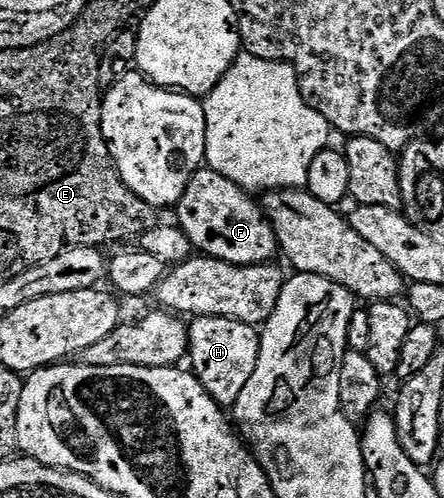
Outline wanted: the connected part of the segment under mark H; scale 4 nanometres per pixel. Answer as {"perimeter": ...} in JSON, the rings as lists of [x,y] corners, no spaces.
{"perimeter":[[[219,316],[193,318],[188,323],[189,346],[187,362],[203,388],[223,408],[232,408],[239,400],[239,392],[251,380],[261,351],[261,336],[256,326],[248,326],[239,320],[227,320]]]}

